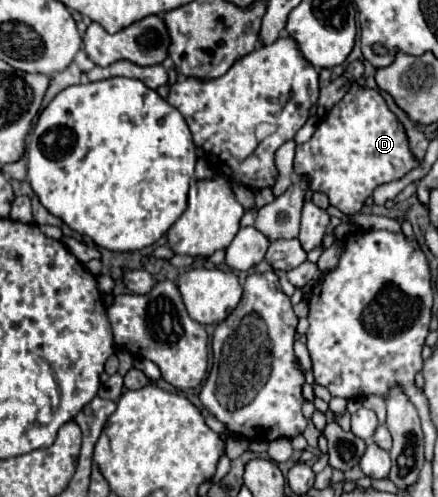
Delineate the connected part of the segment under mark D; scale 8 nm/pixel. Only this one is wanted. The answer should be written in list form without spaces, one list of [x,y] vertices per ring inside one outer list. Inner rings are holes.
[[[353,82],[347,94],[343,96],[343,100],[319,120],[311,140],[295,148],[295,174],[305,176],[313,192],[325,192],[331,206],[339,208],[345,214],[361,212],[365,198],[369,198],[377,186],[393,180],[401,180],[409,170],[413,170],[419,164],[421,160],[417,160],[409,150],[409,140],[403,124],[387,108],[385,98],[377,90],[359,86],[357,82]]]

